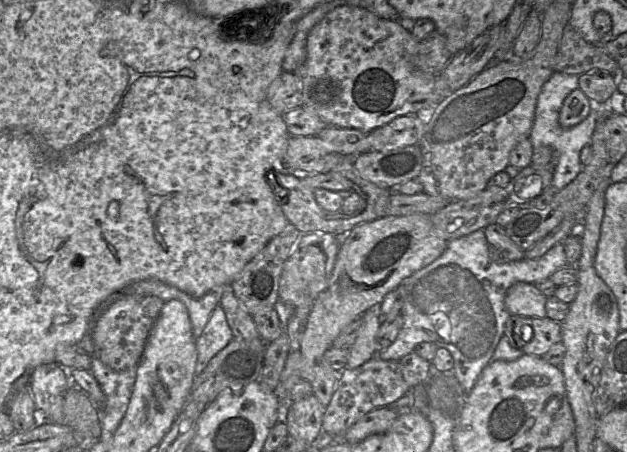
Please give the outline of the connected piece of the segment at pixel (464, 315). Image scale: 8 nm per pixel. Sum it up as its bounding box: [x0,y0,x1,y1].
[376,229,568,393]

